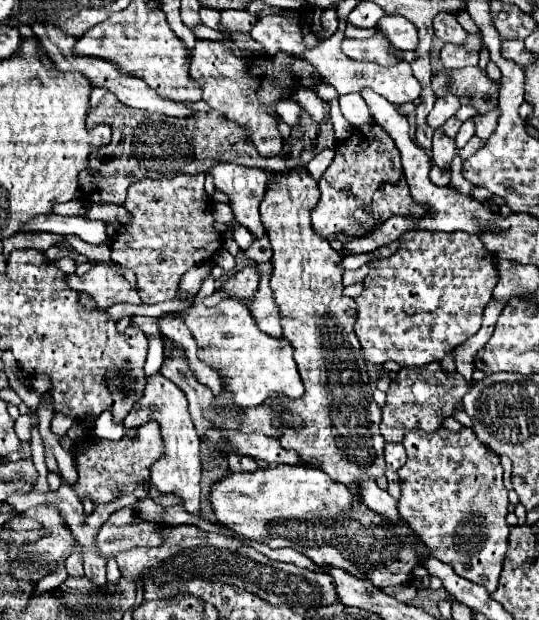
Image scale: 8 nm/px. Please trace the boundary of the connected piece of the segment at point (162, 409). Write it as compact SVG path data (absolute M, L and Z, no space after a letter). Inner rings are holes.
M159 372L153 374L147 380L147 386L143 390L143 396L139 400L139 406L131 410L125 418L125 430L129 432L131 428L137 426L137 422L147 422L147 420L157 420L161 424L161 434L165 440L165 454L155 462L151 468L151 482L161 494L175 494L183 500L183 508L191 516L199 516L201 512L201 498L199 498L199 478L201 478L201 460L199 460L199 434L193 426L191 414L187 410L187 398L185 394L165 376Z

